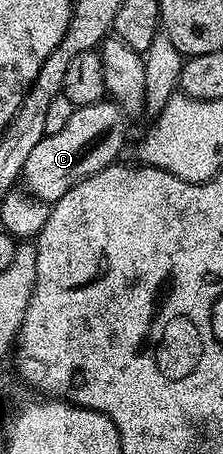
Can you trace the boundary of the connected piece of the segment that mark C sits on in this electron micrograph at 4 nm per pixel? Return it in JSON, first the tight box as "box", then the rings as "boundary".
{"box":[21,99,123,203],"boundary":[[[111,99],[77,106],[64,128],[56,131],[56,135],[46,135],[40,139],[40,143],[36,143],[35,149],[28,154],[28,163],[24,163],[21,176],[25,192],[40,201],[53,203],[59,201],[76,183],[99,173],[102,168],[98,165],[98,133],[116,119],[116,113],[123,113],[122,108]]]}

